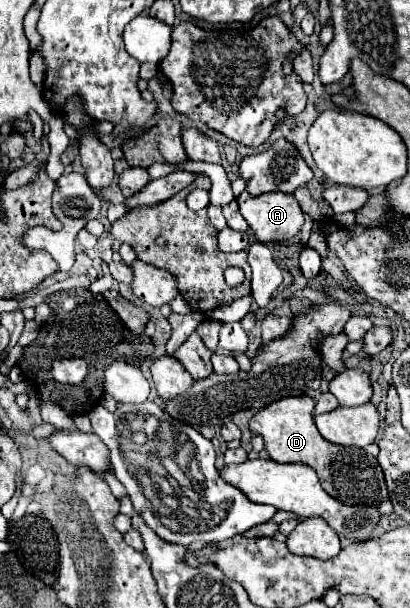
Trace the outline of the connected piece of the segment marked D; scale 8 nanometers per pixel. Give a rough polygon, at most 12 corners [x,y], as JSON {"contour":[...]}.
{"contour":[[309,395],[283,397],[249,421],[269,459],[313,467],[341,503],[379,505],[377,459],[327,443]]}

